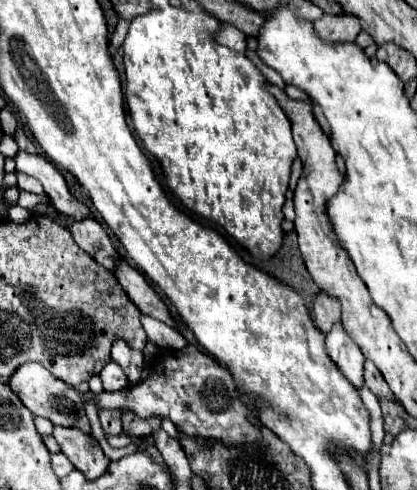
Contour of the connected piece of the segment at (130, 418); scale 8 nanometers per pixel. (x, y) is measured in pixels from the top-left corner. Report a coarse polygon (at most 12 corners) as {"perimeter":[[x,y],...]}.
{"perimeter":[[123,412],[123,428],[129,436],[149,436],[159,426],[159,416],[139,418]]}

